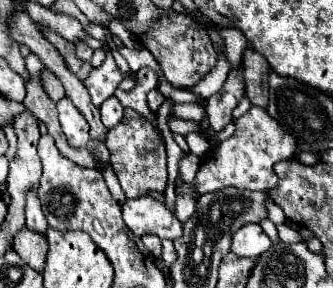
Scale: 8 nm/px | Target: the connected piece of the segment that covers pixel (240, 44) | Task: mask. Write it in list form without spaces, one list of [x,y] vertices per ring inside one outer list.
[[[231,27],[231,29],[219,29],[225,39],[225,47],[227,47],[227,61],[231,63],[231,68],[237,69],[242,63],[243,51],[247,47],[247,41],[245,41],[245,35]]]

